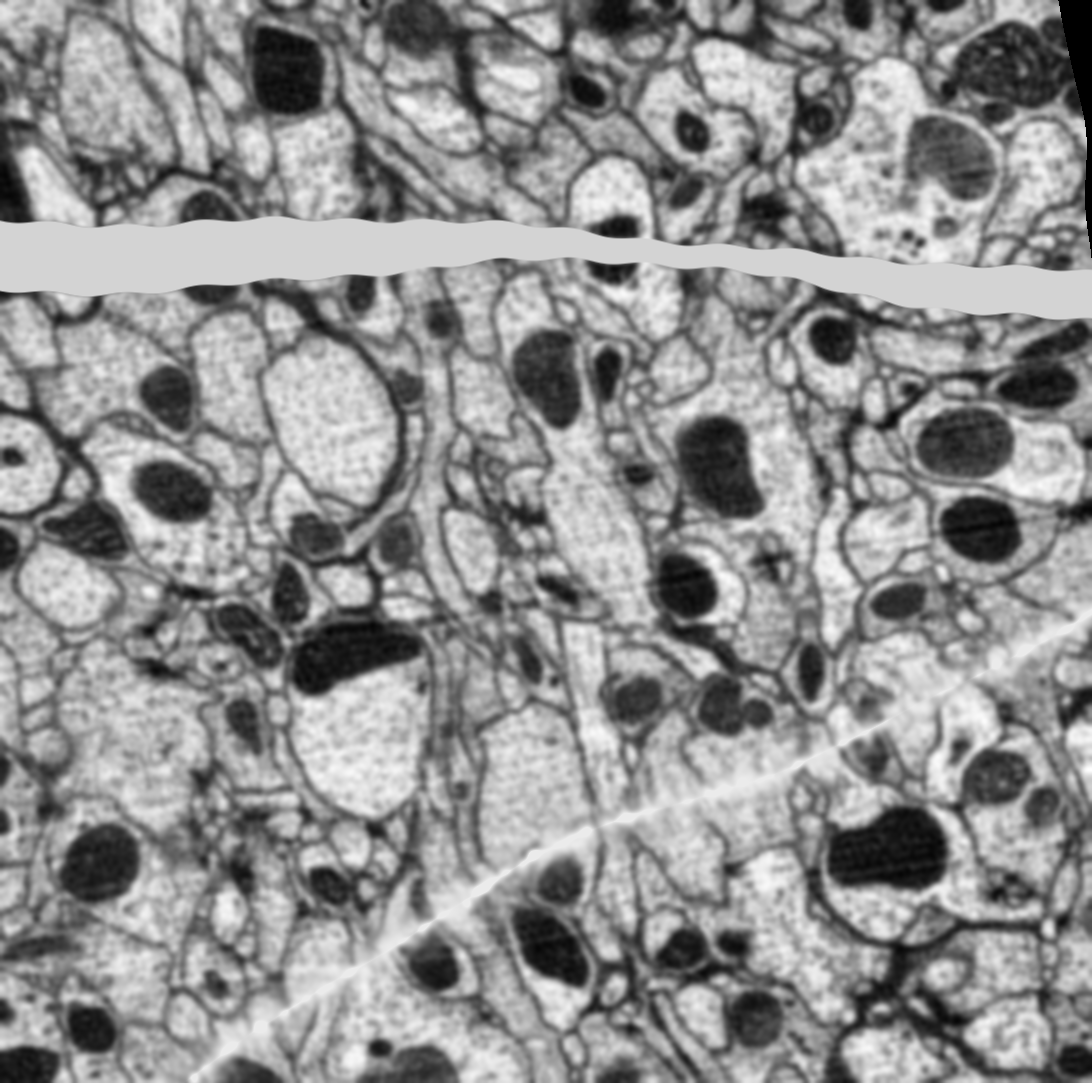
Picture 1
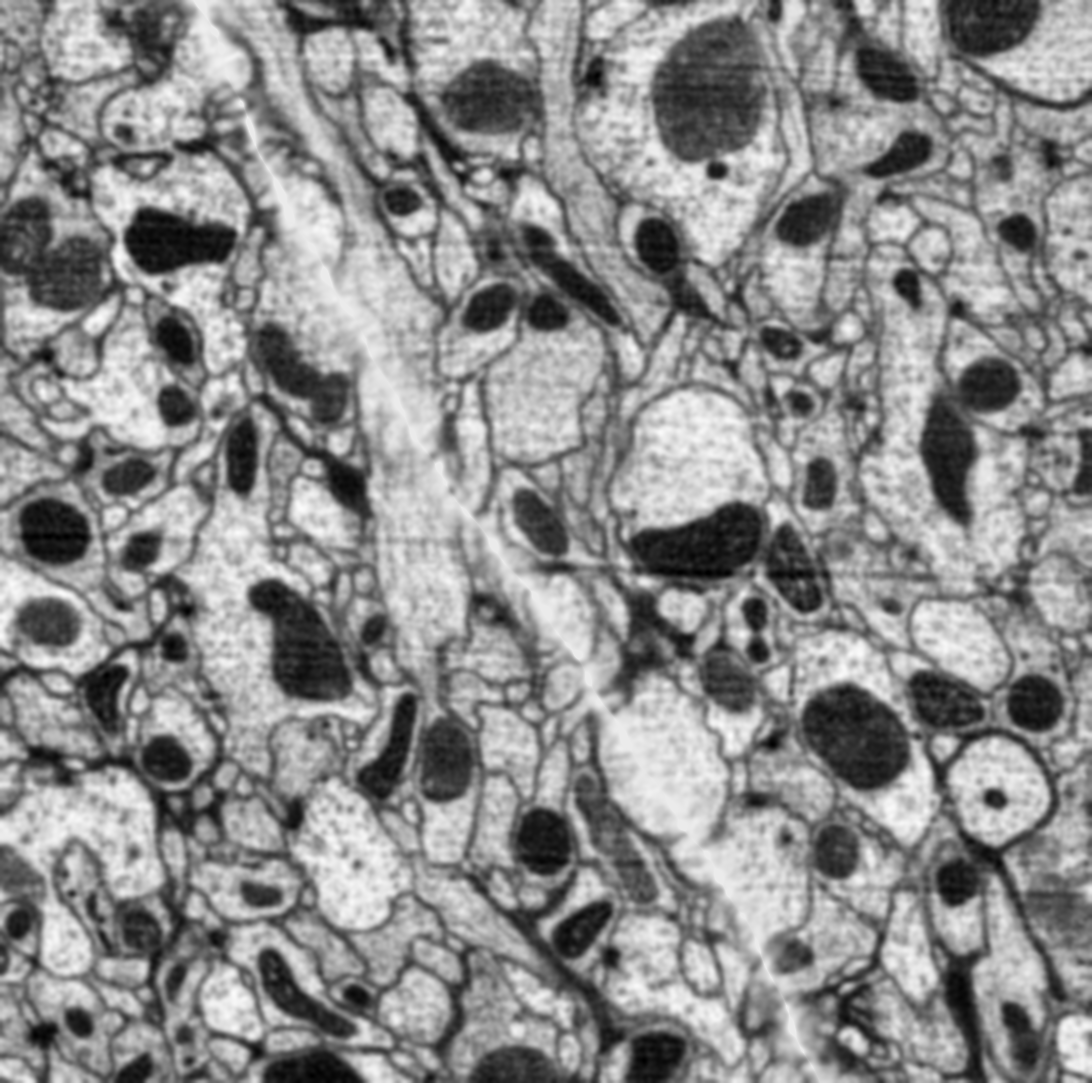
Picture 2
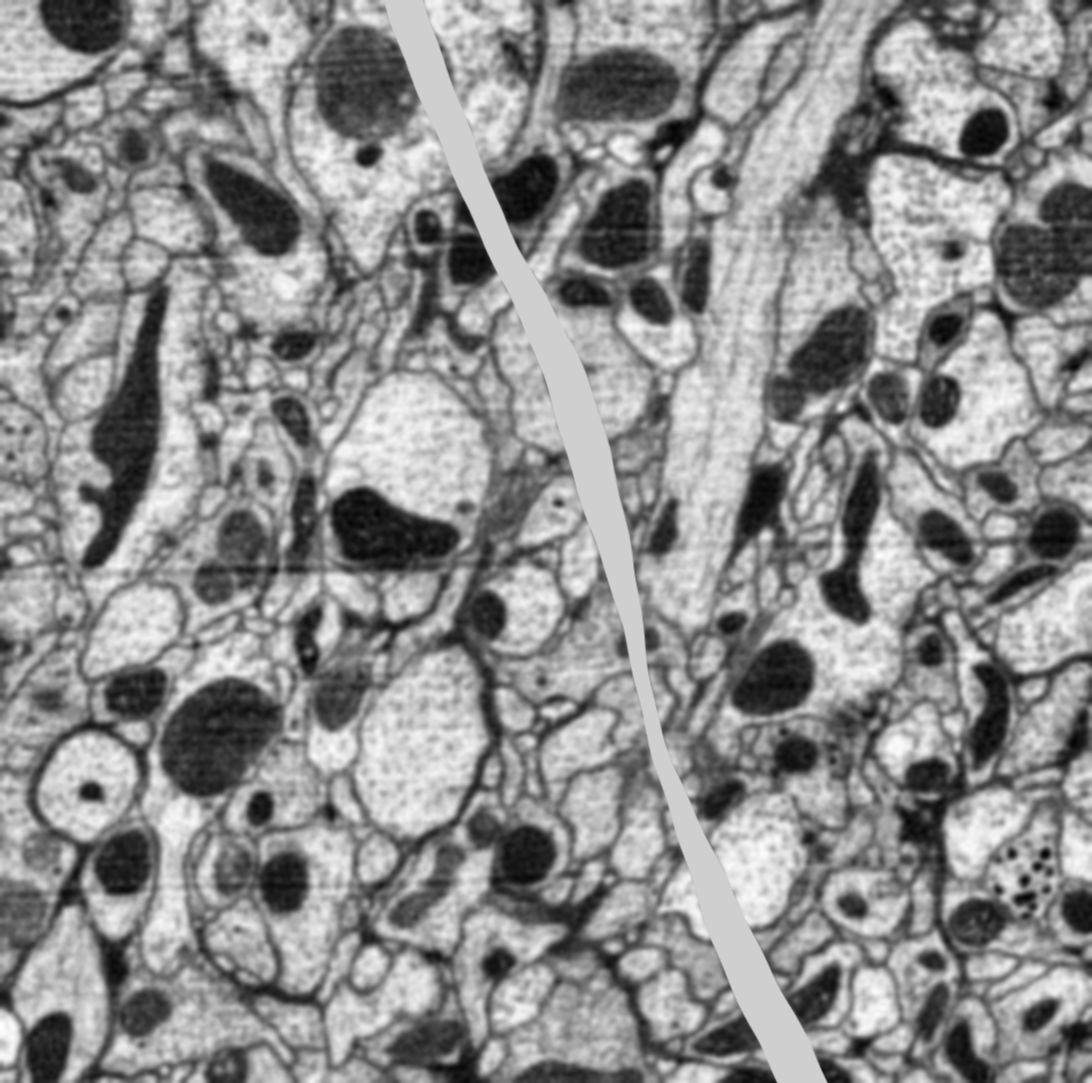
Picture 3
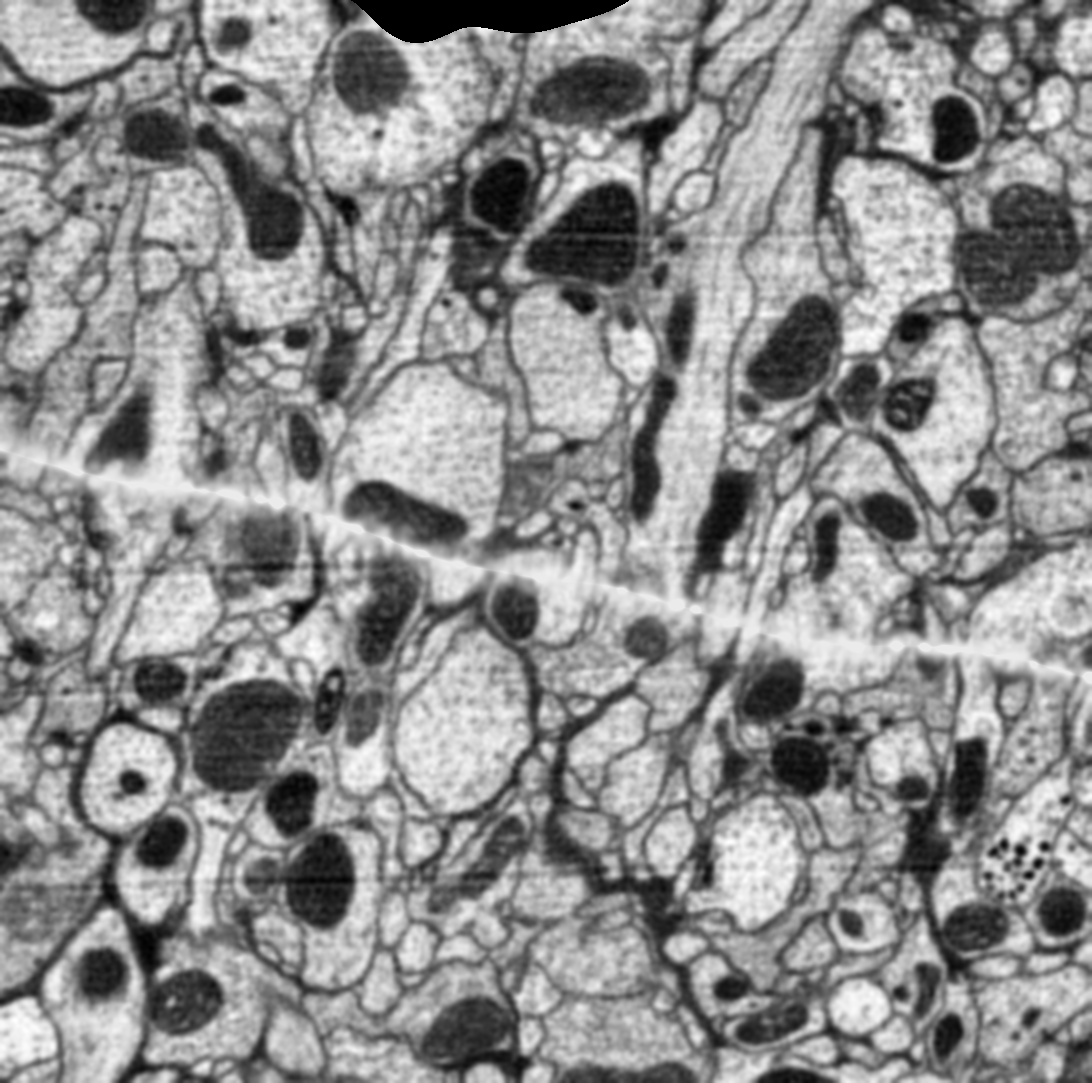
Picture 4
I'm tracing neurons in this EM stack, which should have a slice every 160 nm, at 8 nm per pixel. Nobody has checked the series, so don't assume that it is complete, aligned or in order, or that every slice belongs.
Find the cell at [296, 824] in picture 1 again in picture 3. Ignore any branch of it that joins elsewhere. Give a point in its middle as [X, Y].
[300, 540]

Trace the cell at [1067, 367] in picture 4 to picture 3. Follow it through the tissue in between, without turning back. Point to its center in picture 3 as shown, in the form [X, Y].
[1090, 376]

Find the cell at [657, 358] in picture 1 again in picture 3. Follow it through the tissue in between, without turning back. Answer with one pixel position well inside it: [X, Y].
[801, 756]

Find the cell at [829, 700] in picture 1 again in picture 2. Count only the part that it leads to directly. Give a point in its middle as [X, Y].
[270, 654]

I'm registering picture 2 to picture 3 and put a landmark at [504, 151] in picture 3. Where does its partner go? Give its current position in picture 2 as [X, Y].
[607, 166]

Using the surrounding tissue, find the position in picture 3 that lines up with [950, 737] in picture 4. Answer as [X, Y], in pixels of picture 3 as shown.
[957, 730]

